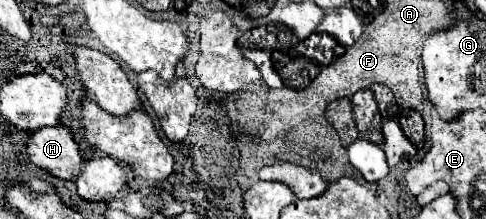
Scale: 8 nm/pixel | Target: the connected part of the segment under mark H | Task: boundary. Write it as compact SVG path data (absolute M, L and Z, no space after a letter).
M65 126L35 130L27 140L27 154L33 166L47 170L51 176L61 180L77 178L85 164L79 146Z

